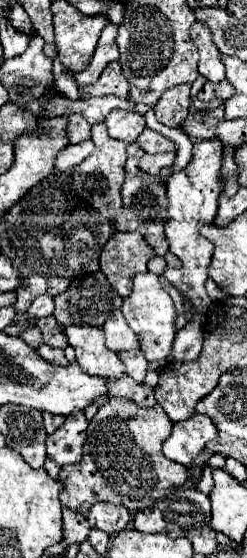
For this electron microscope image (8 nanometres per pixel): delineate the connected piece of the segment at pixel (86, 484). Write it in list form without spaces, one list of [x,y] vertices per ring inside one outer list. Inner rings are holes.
[[[111,398],[105,406],[99,406],[89,422],[83,460],[59,472],[59,482],[65,486],[59,494],[61,504],[81,514],[87,514],[97,502],[113,502],[137,512],[153,506],[155,500],[165,498],[171,490],[181,488],[187,482],[187,468],[167,460],[161,452],[171,426],[173,422],[159,404],[141,408],[125,398]]]

